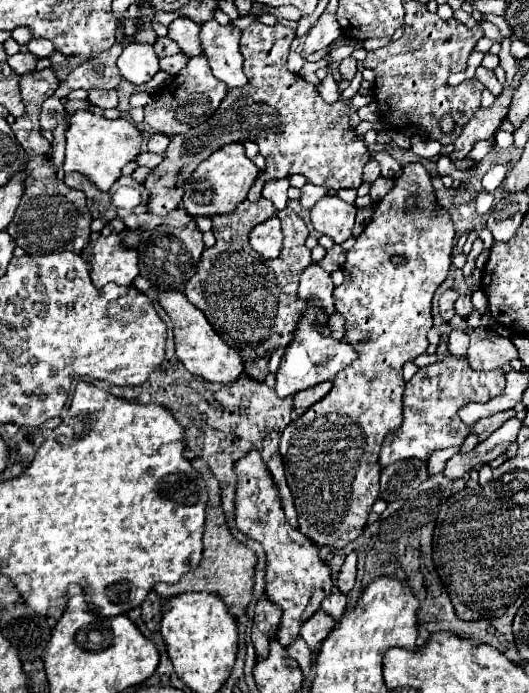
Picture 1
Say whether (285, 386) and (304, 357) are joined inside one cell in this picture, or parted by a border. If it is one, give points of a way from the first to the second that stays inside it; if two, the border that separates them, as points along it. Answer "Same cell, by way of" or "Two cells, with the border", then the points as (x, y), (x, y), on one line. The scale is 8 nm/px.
Same cell, by way of (291, 373)

